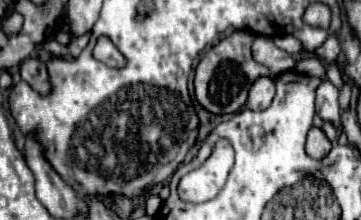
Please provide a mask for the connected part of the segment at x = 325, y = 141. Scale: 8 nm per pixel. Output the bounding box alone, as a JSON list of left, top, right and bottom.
[307,126,331,158]

